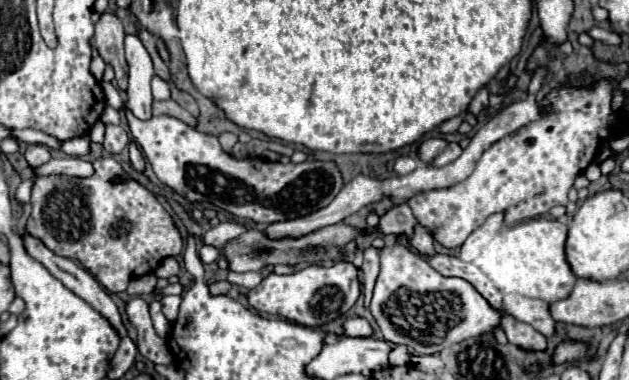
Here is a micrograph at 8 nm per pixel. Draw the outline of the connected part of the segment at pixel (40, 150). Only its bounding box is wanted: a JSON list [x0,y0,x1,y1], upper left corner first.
[25,145,51,167]

